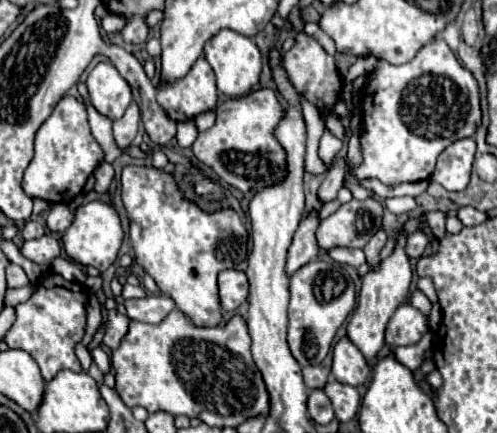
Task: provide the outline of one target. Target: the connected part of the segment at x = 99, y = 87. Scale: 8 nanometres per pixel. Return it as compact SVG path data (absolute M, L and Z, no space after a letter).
M97 63L87 75L87 89L93 107L109 119L119 119L133 99L129 83L113 63Z

